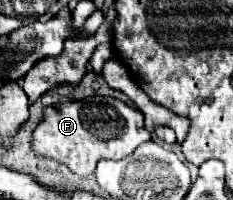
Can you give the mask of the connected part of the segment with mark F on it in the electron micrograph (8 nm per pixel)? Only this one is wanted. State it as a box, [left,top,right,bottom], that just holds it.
[30,98,152,176]

